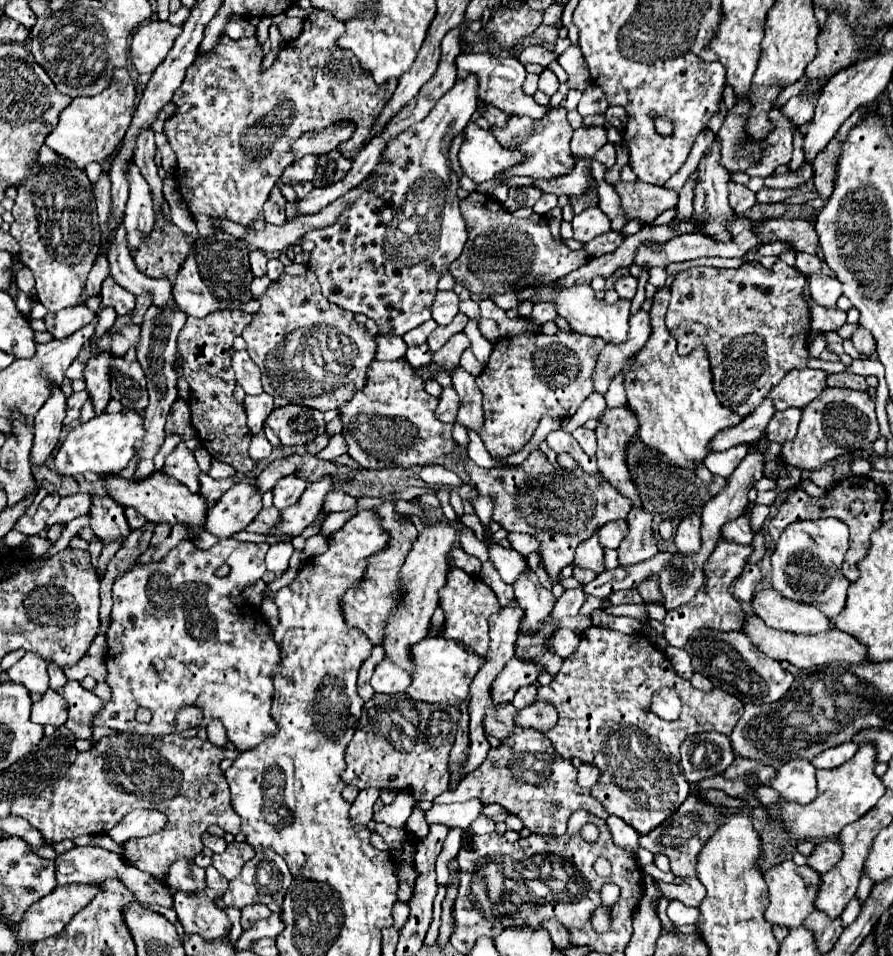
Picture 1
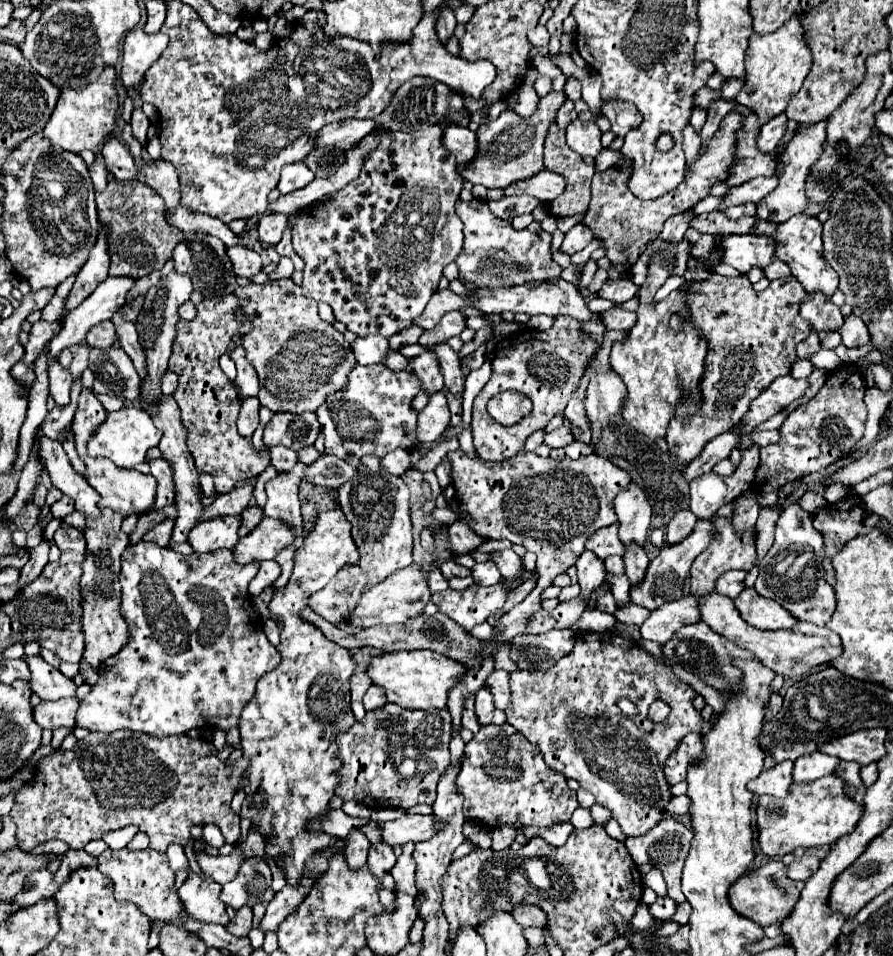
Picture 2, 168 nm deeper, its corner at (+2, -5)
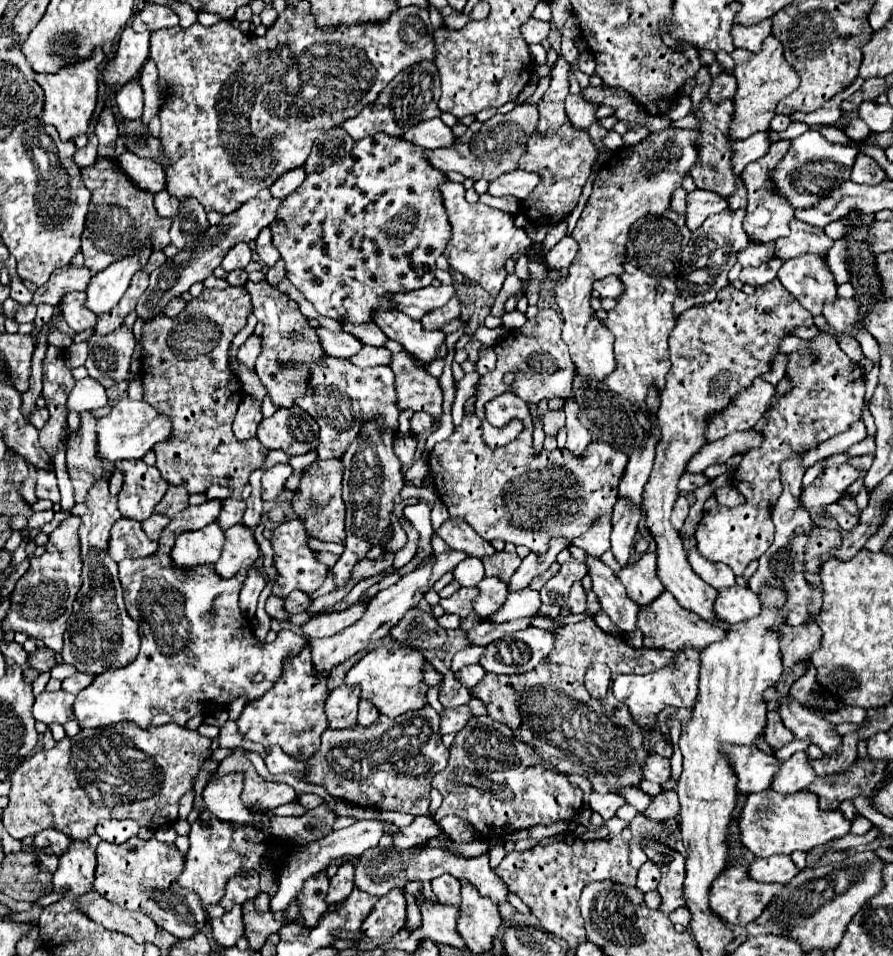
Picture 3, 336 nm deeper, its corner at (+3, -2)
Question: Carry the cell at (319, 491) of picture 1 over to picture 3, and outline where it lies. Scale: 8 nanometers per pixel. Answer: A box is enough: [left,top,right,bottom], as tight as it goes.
[214,524,260,578]

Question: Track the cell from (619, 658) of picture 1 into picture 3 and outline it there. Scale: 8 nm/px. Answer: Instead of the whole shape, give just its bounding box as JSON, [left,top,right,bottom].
[470,618,672,794]

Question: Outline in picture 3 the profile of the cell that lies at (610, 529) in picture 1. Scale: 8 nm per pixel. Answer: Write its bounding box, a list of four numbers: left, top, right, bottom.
[572,516,610,556]

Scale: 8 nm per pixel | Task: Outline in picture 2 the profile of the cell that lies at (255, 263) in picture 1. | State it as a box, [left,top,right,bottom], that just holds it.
[229,245,263,277]

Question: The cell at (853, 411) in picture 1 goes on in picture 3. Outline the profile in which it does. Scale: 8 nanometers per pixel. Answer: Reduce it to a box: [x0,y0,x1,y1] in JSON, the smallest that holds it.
[696,330,864,572]

